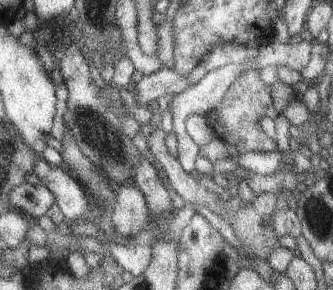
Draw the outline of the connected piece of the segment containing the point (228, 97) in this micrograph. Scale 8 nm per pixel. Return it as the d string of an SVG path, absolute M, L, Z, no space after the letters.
M246 68L240 72L240 76L230 83L222 100L218 102L212 112L205 115L205 119L216 137L222 142L230 143L230 146L235 146L238 151L274 152L277 150L276 143L262 132L258 121L262 115L266 114L266 110L271 104L270 86L260 82L258 71L258 68Z

